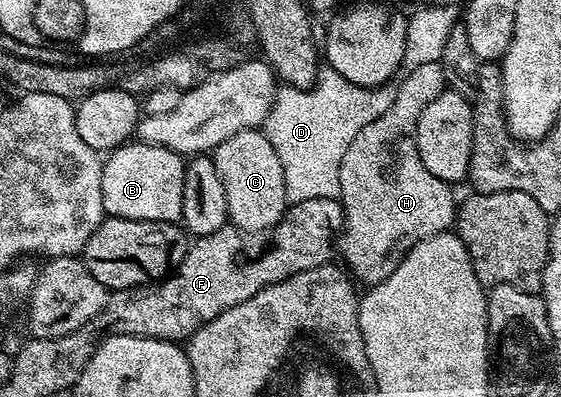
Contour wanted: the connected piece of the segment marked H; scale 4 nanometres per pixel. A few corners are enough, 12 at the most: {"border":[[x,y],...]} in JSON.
{"border":[[409,69],[340,162],[345,267],[381,284],[456,224],[414,137],[447,91]]}

